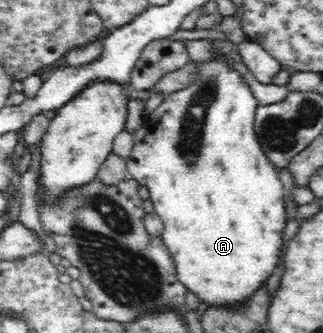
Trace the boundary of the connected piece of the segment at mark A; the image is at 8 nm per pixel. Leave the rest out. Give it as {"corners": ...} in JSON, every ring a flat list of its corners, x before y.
{"corners":[[201,62,195,64,199,70,198,79,189,87,164,96,163,102,153,112,147,114,141,128,133,134,133,148,128,156,125,167,133,179,149,191,149,199,153,210,162,220,163,228,159,240,165,243,169,256,175,263,177,278,185,285,187,292,192,292,201,303,209,307,223,307,225,304,243,304,254,295,263,283,273,274,279,264,283,242,283,228,287,222,286,210,287,193,284,184,279,179,278,170,269,161,268,155,261,150,260,139,255,130,256,108,259,102,253,97,251,88,244,82,244,76,239,71,229,70,221,62]]}

